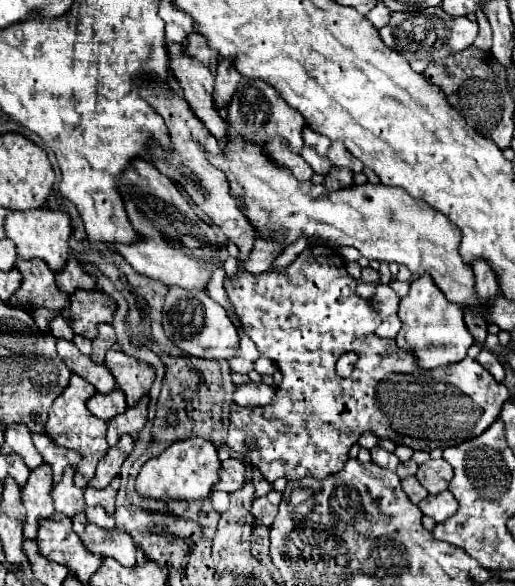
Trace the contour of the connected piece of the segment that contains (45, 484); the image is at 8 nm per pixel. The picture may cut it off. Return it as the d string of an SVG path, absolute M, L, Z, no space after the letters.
M43 462L39 468L31 470L27 484L21 488L21 502L27 508L27 518L23 524L25 538L35 540L39 518L55 512L51 500L51 488L53 488L51 468L47 468L47 464Z

